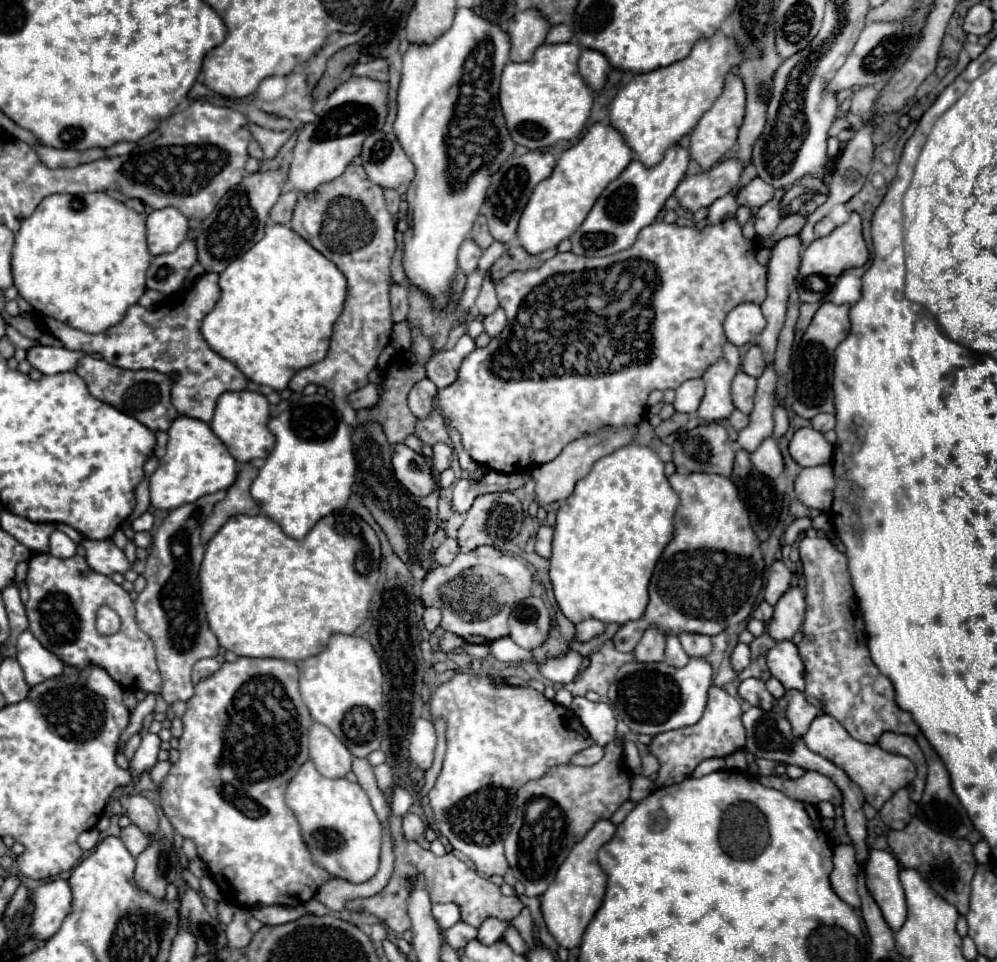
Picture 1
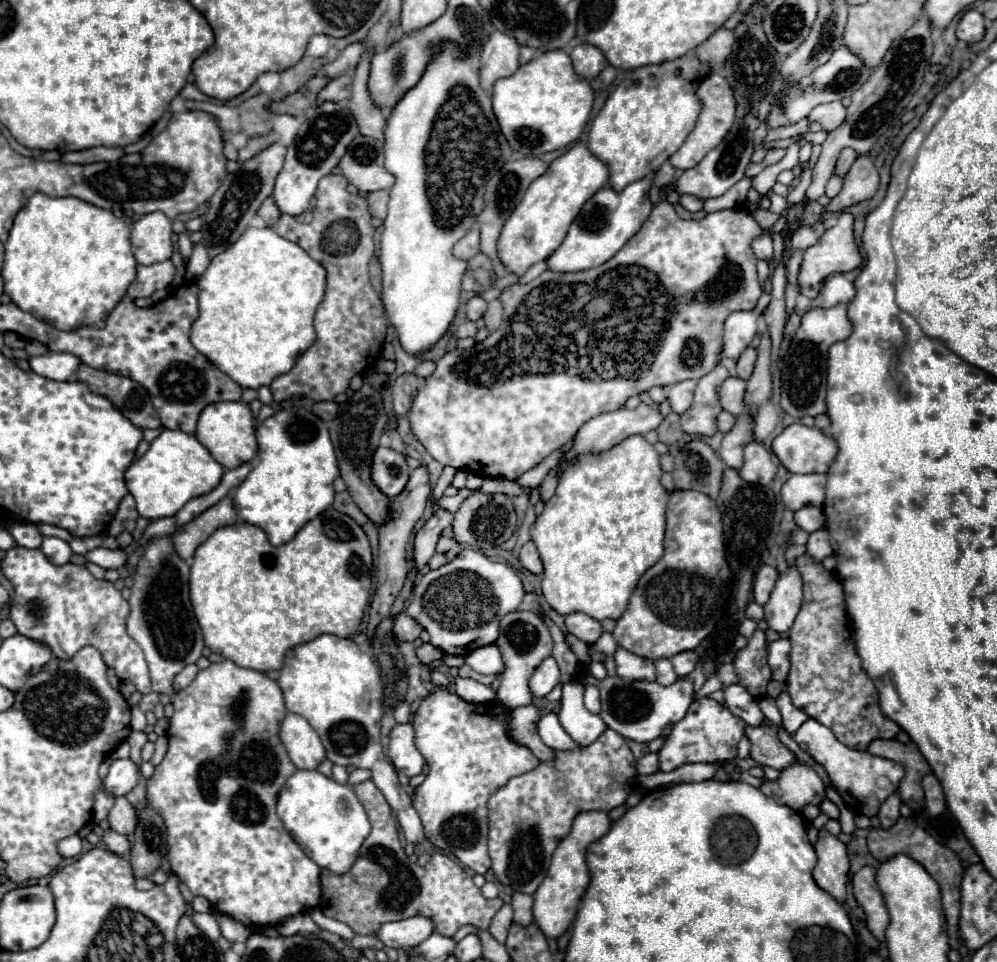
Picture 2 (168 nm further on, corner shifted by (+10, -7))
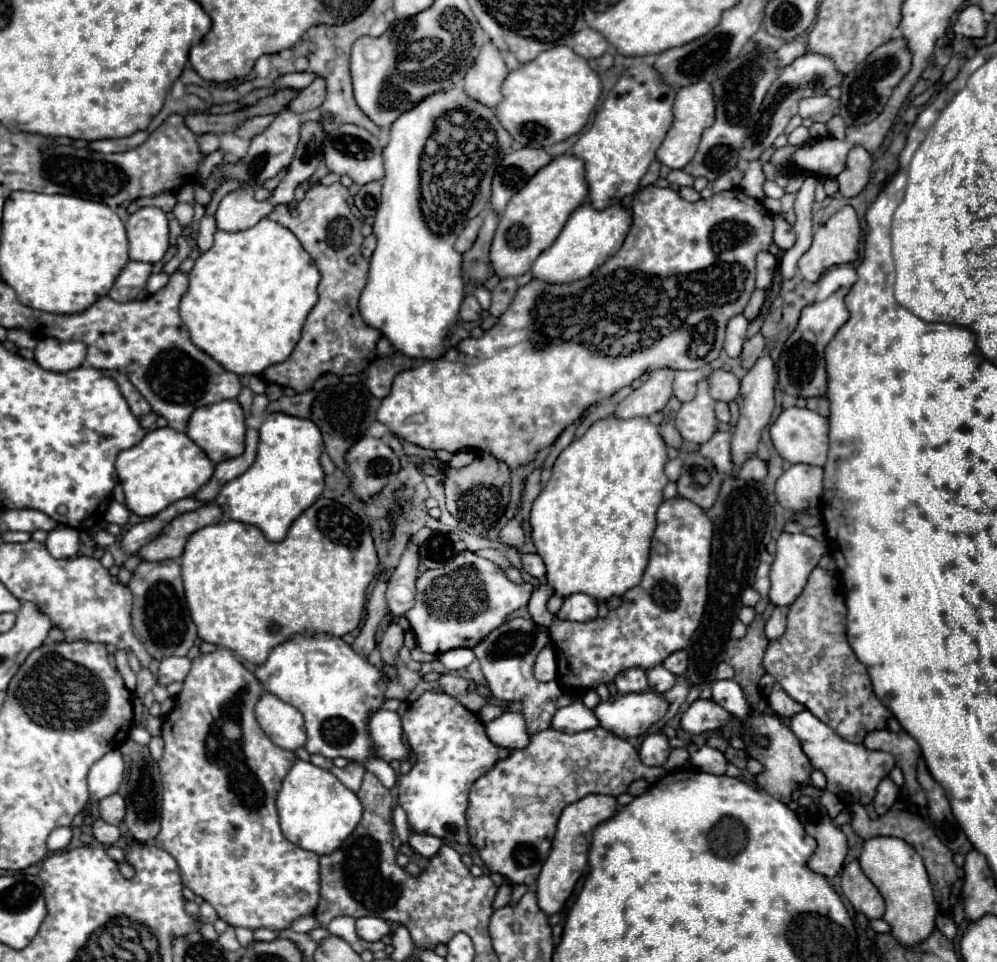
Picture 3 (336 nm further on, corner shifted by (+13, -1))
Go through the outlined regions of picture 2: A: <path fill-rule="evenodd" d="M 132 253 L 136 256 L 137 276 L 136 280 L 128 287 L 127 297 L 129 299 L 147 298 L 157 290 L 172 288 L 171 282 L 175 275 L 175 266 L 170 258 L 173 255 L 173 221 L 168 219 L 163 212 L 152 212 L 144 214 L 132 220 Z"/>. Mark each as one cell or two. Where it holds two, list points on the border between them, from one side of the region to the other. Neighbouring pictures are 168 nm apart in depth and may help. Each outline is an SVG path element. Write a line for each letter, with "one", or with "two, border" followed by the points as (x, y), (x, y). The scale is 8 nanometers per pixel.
A: two, border (169, 259), (156, 261), (148, 265), (137, 265)

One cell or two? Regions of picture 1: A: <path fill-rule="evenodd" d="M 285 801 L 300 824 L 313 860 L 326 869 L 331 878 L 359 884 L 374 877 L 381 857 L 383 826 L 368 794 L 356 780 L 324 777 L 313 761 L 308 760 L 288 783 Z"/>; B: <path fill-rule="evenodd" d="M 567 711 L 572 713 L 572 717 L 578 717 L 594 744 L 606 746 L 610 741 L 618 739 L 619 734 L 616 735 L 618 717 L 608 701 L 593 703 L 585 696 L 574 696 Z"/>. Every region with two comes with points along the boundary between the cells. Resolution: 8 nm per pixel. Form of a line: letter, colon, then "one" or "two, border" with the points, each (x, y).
A: one
B: one

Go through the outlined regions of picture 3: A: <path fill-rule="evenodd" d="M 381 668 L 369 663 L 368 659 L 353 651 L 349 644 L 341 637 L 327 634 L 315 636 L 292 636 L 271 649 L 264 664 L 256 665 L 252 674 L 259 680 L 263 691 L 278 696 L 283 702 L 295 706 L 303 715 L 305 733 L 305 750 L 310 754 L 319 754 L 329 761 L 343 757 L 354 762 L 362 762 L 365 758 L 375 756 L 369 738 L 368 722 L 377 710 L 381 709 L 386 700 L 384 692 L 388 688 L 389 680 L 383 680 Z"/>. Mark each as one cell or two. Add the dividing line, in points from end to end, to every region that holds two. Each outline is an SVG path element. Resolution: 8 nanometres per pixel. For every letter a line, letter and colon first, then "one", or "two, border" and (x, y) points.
A: one

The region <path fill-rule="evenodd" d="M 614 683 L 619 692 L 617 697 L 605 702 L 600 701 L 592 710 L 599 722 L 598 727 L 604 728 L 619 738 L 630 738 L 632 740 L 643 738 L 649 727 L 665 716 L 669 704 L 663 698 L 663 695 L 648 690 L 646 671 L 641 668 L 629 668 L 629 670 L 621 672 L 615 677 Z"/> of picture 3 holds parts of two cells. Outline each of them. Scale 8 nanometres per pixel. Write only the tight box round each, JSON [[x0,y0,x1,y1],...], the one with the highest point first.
[[615,668,649,694],[593,690,669,739]]

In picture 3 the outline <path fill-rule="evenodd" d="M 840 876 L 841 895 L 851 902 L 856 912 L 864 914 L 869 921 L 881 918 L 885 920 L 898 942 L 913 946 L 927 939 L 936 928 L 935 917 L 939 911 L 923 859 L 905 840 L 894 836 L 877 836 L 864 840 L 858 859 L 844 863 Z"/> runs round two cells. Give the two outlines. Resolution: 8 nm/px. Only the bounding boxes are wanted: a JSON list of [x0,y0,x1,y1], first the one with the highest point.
[[858,836,939,946],[840,859,886,921]]

